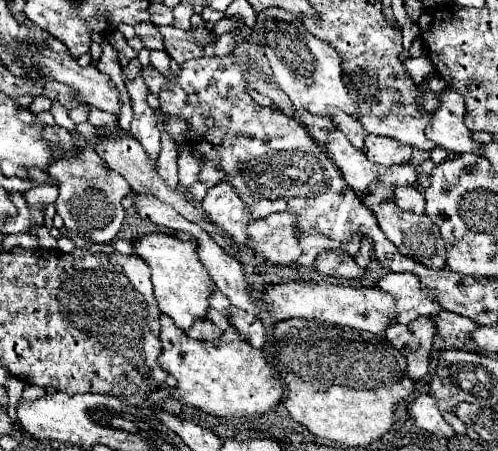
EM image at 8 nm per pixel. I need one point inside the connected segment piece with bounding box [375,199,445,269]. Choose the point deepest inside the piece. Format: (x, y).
(417, 236)

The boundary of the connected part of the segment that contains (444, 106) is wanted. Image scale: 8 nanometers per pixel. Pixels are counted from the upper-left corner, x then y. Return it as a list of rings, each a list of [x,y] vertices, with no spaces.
[[[447,89],[439,97],[439,107],[433,111],[425,135],[429,137],[429,141],[445,147],[447,151],[481,155],[481,145],[471,139],[471,131],[467,131],[463,117],[465,117],[463,97]]]

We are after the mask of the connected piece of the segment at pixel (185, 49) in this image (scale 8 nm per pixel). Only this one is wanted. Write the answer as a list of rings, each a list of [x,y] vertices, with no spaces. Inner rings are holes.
[[[171,25],[157,26],[165,37],[165,49],[173,61],[179,65],[204,55],[203,47],[195,41],[192,30],[181,30]]]

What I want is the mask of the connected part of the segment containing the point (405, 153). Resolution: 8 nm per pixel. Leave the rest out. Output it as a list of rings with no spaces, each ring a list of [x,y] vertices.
[[[367,135],[365,137],[365,147],[363,153],[367,155],[369,161],[377,165],[401,165],[411,159],[411,147],[401,145],[399,141],[393,141],[391,137],[377,137],[377,135]]]

